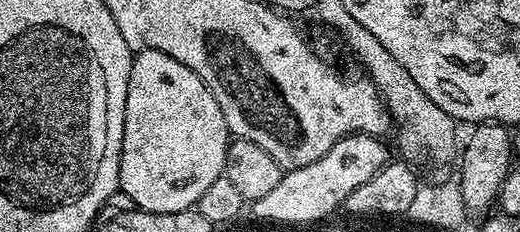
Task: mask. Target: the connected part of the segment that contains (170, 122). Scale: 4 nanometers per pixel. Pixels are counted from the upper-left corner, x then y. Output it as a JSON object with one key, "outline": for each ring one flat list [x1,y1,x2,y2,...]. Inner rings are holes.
{"outline":[[147,48,133,55,132,65,130,66,130,82,126,86,126,114,124,115,122,154,120,155,119,191,121,193,125,192,136,203,133,205,139,211,161,212,162,214,189,211,198,202,198,198,202,198,203,192,212,185,214,178,222,175,229,139,228,123,214,98,214,94,210,94,210,90,204,85,202,78,198,78,198,74,194,74,194,70,190,70,190,66,182,66,182,62,174,62,174,58,170,58,170,54,162,54,153,48]]}

